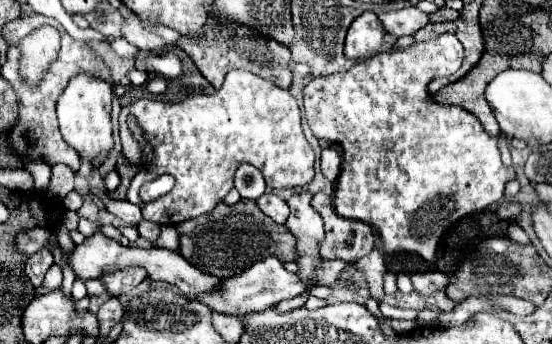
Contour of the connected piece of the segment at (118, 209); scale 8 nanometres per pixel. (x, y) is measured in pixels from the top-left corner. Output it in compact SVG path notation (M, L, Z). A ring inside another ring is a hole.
M103 194L103 202L105 202L105 208L107 208L111 214L115 214L117 218L121 218L121 220L133 224L133 226L137 226L137 224L143 220L139 206L129 204L127 200L115 202L115 200L111 200L107 194Z

